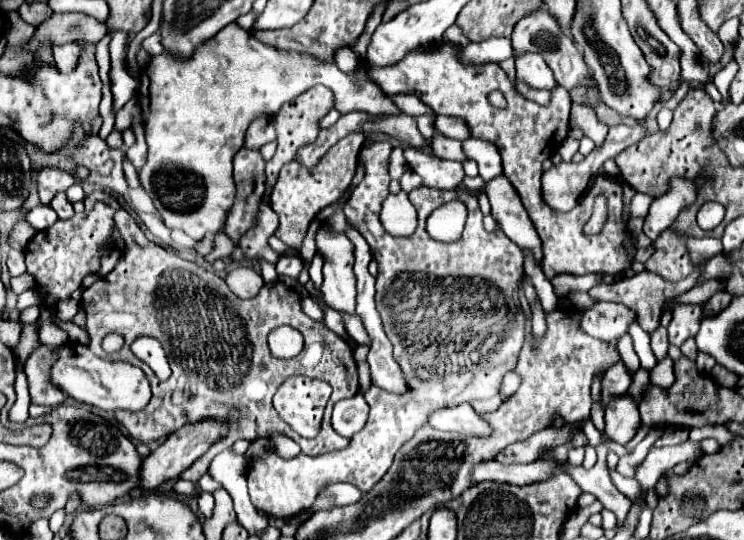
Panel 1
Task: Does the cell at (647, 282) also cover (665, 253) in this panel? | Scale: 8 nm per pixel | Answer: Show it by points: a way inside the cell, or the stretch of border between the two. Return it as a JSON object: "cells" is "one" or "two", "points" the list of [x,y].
{"cells":"two","points":[[645,272],[655,273],[656,275],[662,277],[662,279],[671,282],[678,282],[682,279],[685,279],[686,277],[689,277],[693,270]]}

